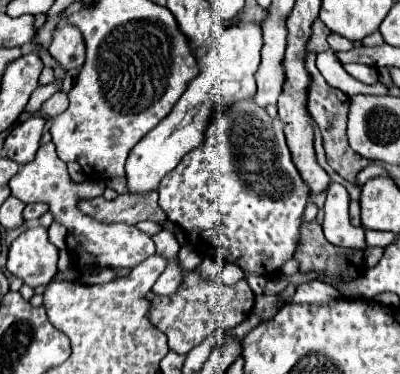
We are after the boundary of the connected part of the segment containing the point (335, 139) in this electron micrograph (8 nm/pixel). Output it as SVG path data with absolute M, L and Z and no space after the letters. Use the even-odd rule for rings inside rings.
M308 52L306 56L306 70L308 74L312 74L312 82L308 86L308 112L312 116L312 120L320 126L320 132L322 132L322 138L324 138L324 150L326 150L326 160L328 164L348 182L354 182L354 176L372 164L372 160L366 160L362 158L360 154L356 154L350 144L348 144L348 136L346 136L346 116L348 116L348 106L350 106L350 98L338 90L338 88L332 88L324 76L318 72L316 68L316 52Z

